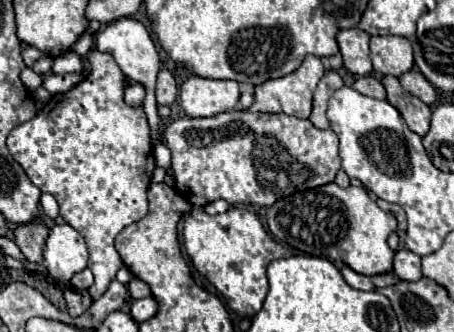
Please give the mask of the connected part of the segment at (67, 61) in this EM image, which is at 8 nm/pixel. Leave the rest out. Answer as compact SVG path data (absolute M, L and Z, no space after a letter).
M71 51L64 56L55 58L51 70L53 73L62 75L76 73L82 70L83 64L82 57Z

